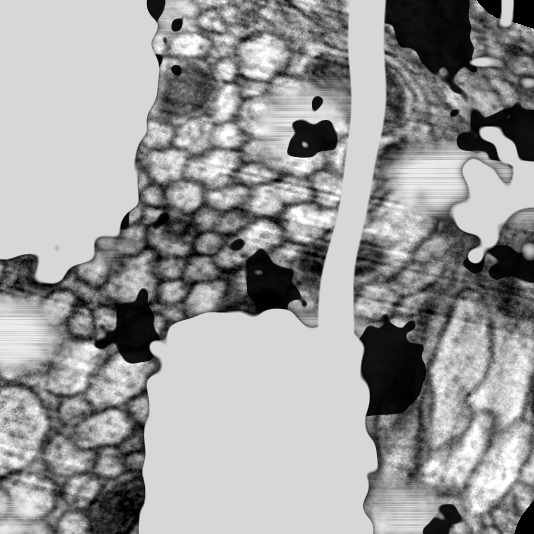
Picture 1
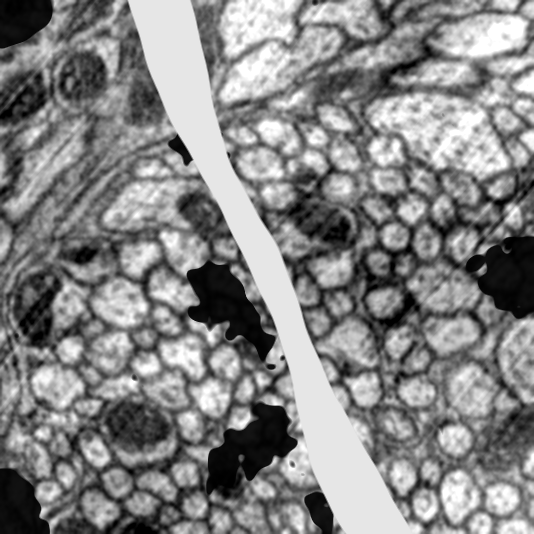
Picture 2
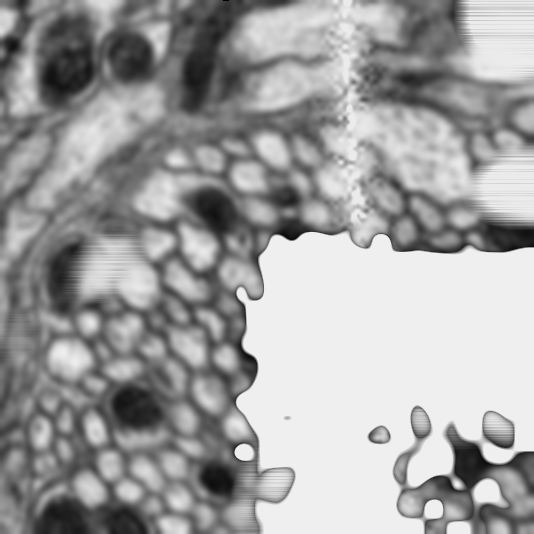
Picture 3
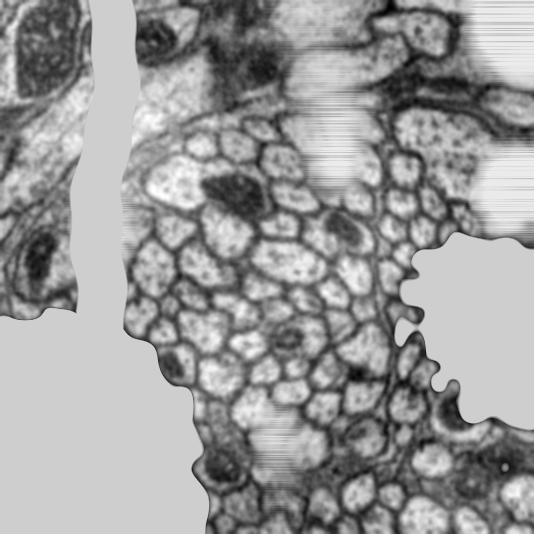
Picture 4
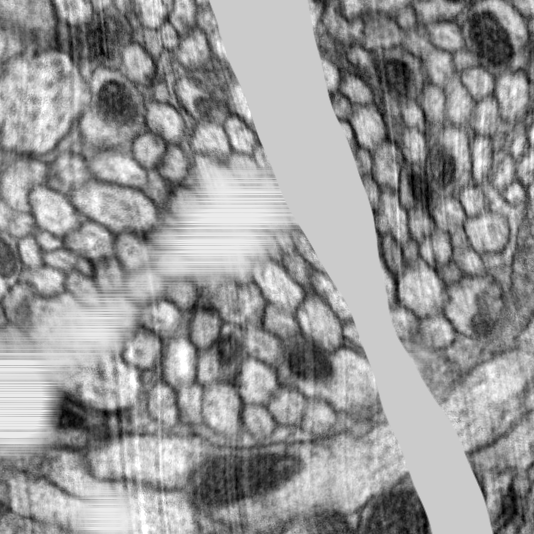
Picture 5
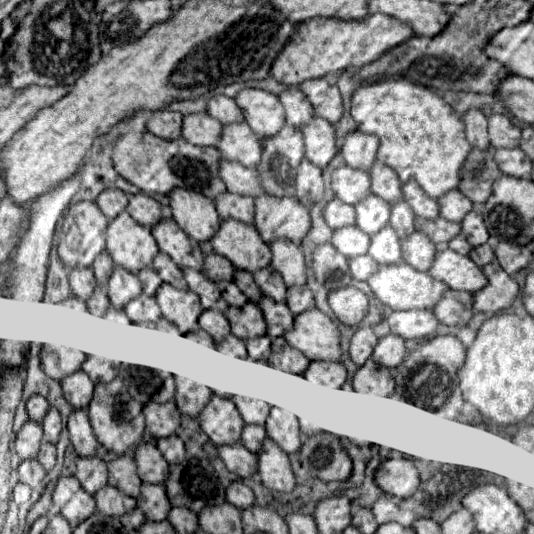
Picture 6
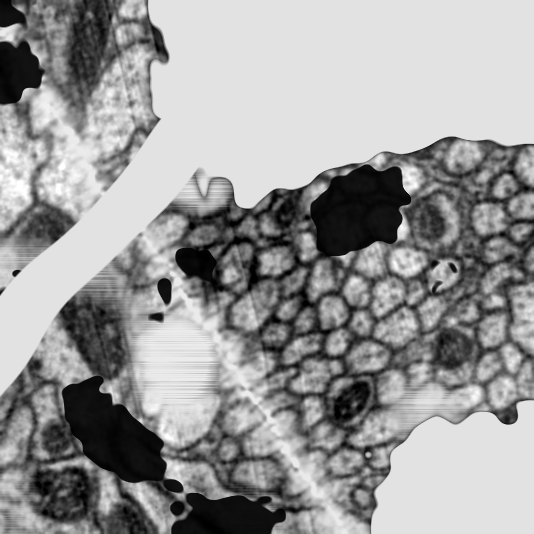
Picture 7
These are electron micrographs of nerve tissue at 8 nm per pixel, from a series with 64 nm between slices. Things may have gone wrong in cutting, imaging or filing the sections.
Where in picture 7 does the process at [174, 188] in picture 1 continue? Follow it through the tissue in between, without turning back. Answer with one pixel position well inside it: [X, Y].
[337, 343]

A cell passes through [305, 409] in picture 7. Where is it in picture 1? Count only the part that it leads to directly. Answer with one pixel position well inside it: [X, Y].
[226, 136]

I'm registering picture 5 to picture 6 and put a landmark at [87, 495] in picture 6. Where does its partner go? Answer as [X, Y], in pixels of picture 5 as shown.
[499, 99]

